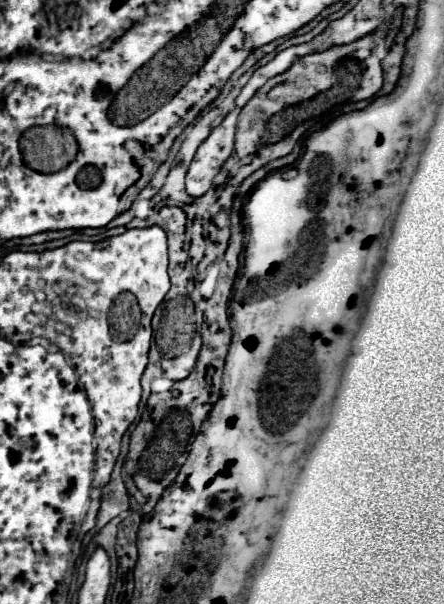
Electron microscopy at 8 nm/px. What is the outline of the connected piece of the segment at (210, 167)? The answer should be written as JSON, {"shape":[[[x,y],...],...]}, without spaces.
{"shape":[[[236,111],[228,113],[226,119],[210,133],[210,137],[198,147],[196,157],[192,159],[190,171],[186,175],[186,191],[192,197],[204,195],[214,175],[220,171],[222,163],[230,157],[234,149],[234,127],[236,127]]]}

